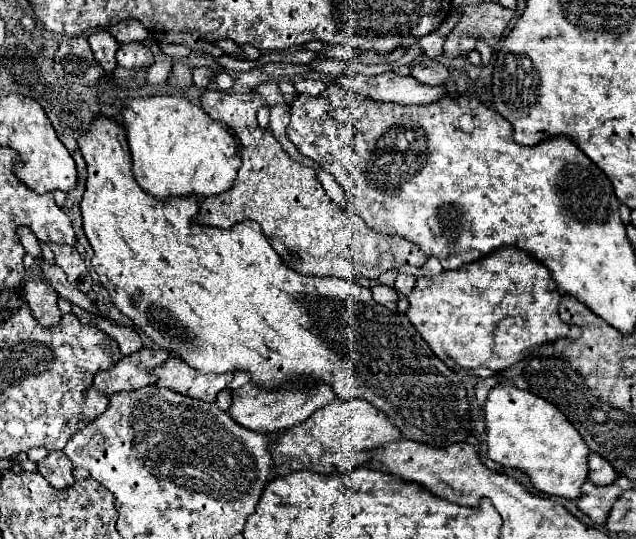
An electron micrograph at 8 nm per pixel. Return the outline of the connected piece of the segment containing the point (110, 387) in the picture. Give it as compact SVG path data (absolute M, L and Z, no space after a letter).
M142 349L138 353L132 353L128 357L122 357L120 363L116 363L110 371L100 371L98 377L94 377L94 387L104 393L106 397L122 391L136 391L146 385L154 385L156 379L150 375L150 371L156 365L162 365L170 359L168 351L152 351Z

